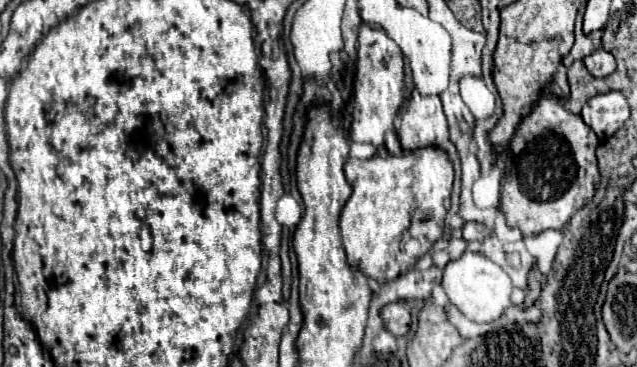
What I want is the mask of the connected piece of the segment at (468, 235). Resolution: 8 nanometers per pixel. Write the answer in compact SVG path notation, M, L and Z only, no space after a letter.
M465 222L463 226L463 238L469 242L469 240L485 240L487 236L491 234L491 230L485 226L485 224L479 224L479 222Z

